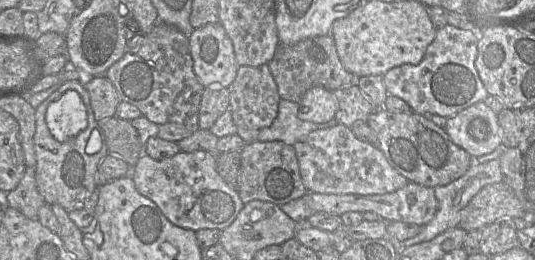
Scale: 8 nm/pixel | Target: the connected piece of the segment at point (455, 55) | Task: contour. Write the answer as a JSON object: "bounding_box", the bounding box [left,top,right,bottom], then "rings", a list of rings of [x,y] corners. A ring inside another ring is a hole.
{"bounding_box":[383,24,489,116],"rings":[[[446,24],[436,30],[432,43],[417,65],[402,64],[383,75],[388,95],[404,100],[420,115],[455,116],[465,108],[484,101],[489,95],[475,67],[478,38],[471,30]]]}

